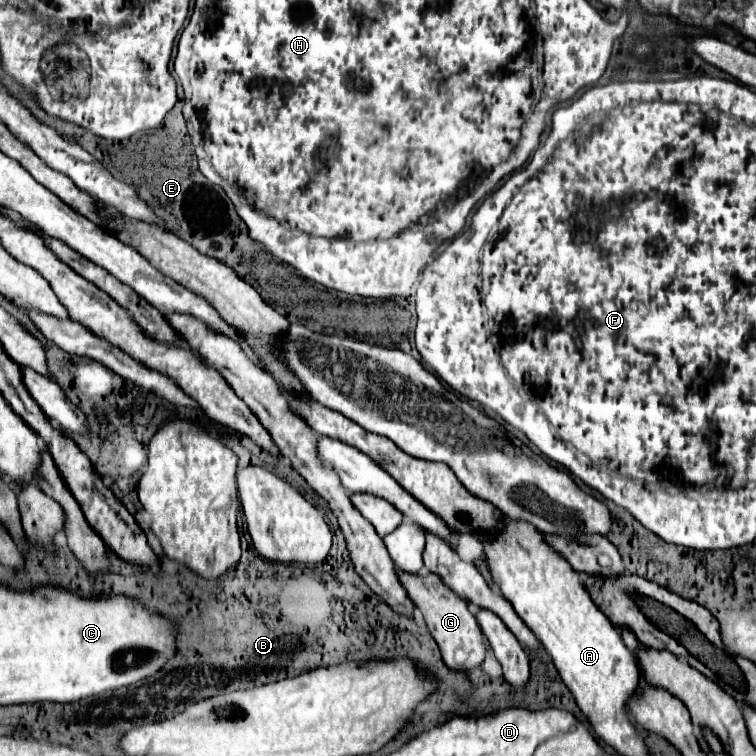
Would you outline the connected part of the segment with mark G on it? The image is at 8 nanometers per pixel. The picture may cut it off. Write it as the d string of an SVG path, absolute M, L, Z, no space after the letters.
M398 570L398 576L400 576L404 590L408 592L408 598L422 612L432 638L440 646L440 652L442 652L446 666L452 668L452 670L474 670L474 668L478 668L484 662L488 646L484 642L482 630L480 630L474 614L468 610L468 604L458 594L454 594L446 584L442 584L442 580L432 572L408 574L408 572Z

